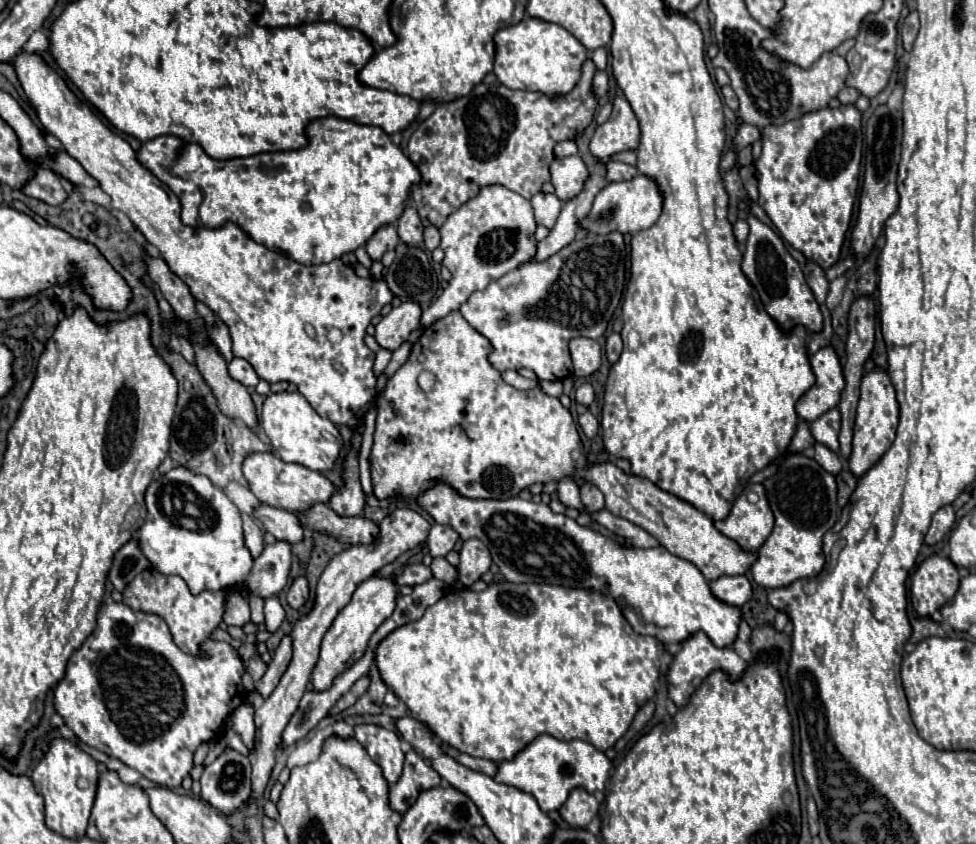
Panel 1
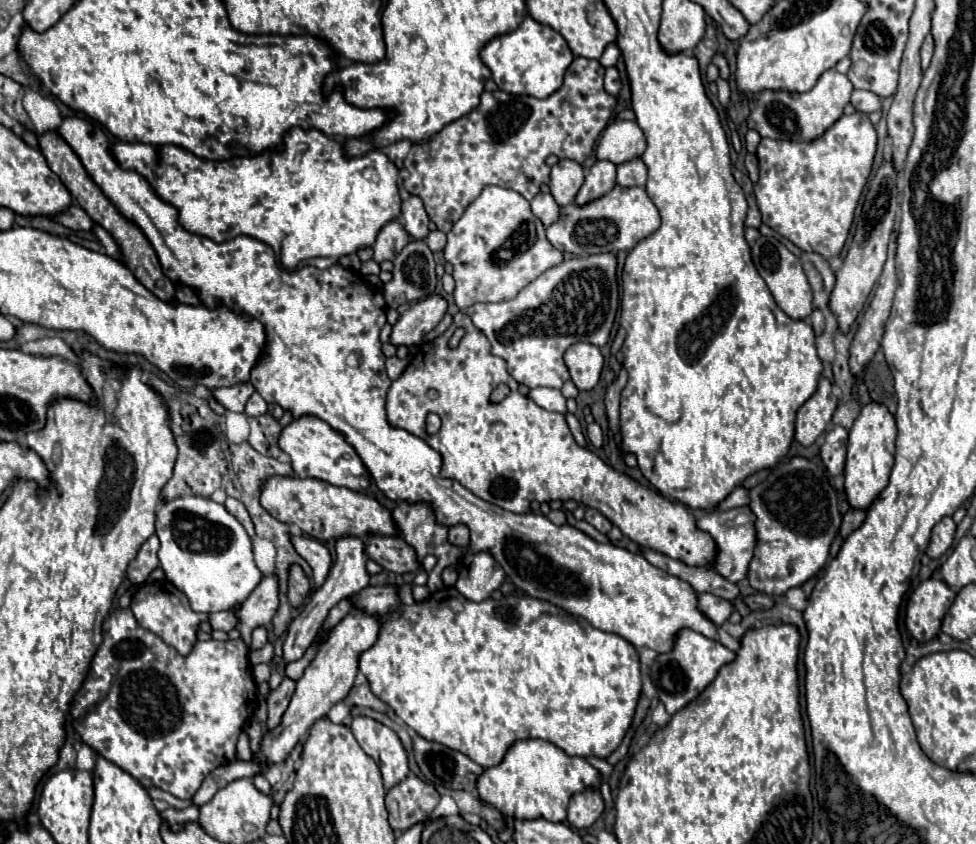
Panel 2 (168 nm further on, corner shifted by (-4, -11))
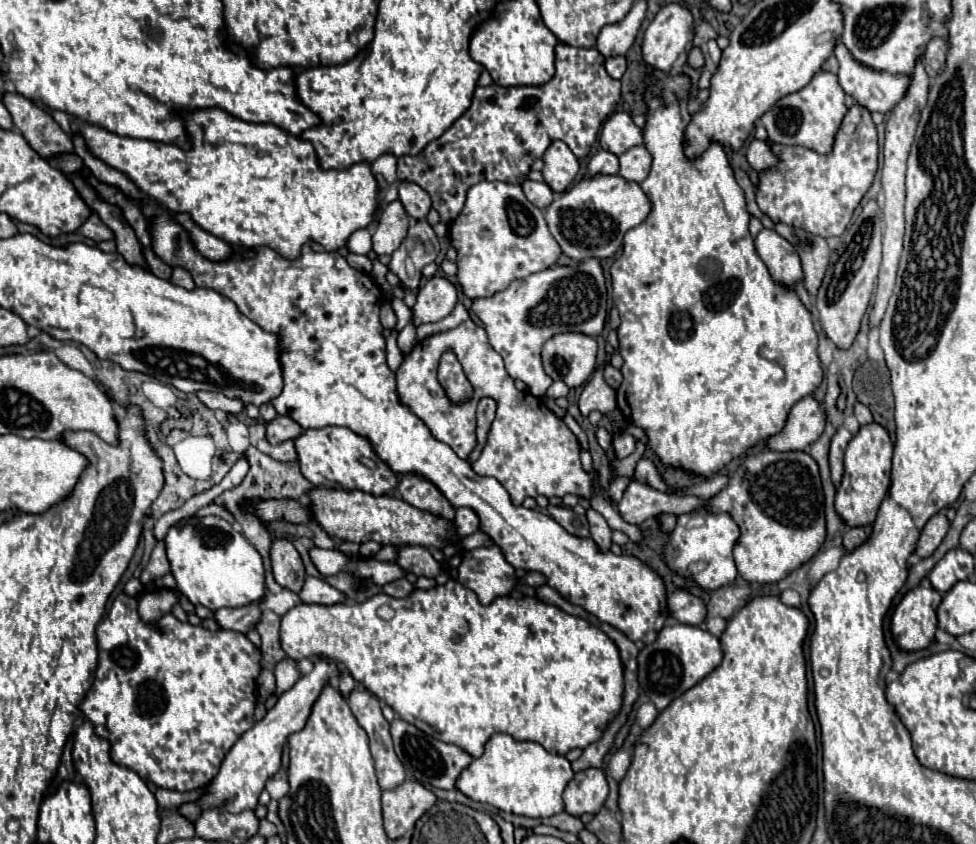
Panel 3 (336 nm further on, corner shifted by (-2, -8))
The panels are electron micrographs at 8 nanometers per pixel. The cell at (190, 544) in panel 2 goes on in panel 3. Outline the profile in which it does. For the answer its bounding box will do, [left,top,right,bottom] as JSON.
[166,515,266,609]

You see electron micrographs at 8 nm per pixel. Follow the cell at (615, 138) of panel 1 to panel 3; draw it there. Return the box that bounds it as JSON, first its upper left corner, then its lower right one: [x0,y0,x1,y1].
[600,113,642,155]

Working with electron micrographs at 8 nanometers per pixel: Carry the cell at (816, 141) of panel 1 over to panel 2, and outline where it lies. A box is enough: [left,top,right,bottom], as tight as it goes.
[754,112,876,260]

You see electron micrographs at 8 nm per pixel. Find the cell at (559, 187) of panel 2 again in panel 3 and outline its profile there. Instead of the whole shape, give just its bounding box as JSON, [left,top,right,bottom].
[542,141,578,193]

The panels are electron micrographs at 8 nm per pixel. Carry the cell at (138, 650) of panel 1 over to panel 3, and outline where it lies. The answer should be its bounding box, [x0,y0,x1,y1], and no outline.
[80,593,262,793]

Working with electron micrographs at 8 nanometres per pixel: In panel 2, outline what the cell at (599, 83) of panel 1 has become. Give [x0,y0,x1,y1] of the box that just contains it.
[604,68,620,96]

